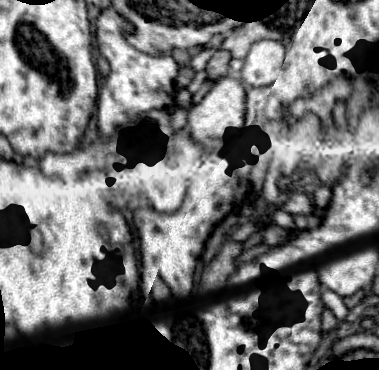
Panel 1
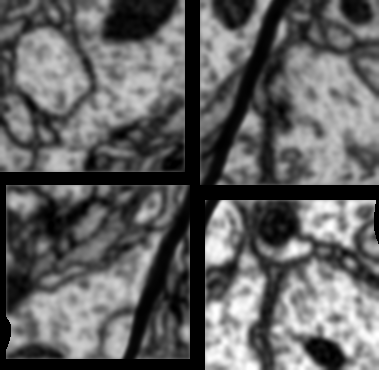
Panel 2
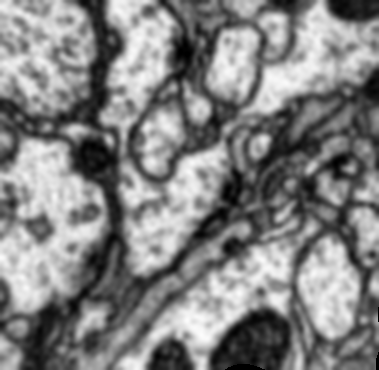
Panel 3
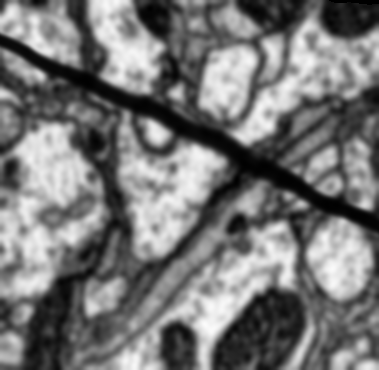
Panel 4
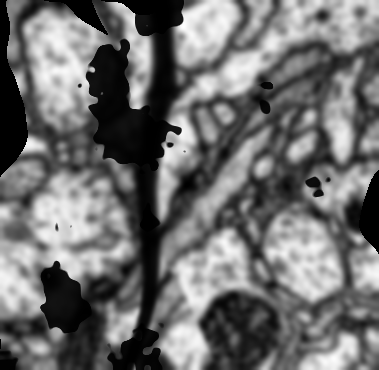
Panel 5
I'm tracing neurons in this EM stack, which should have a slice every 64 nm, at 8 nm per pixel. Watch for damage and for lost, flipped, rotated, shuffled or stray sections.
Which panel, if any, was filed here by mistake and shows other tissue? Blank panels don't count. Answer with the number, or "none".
none

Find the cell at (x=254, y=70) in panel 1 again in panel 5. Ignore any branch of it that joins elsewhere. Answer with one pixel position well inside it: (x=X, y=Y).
(x=260, y=5)

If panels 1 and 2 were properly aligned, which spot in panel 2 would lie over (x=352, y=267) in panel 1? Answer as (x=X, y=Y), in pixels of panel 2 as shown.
(x=38, y=51)

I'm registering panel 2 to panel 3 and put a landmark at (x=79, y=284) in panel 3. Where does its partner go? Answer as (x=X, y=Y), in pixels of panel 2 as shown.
(x=296, y=85)

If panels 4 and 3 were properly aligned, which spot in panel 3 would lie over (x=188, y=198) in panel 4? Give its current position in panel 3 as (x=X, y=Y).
(x=185, y=216)

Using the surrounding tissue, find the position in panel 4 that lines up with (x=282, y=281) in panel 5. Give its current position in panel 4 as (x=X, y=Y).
(x=317, y=275)

